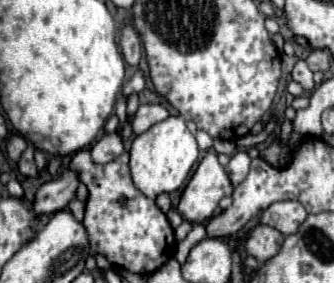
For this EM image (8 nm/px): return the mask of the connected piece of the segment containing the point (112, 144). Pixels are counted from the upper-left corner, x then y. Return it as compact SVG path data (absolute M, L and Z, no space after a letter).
M112 133L112 135L104 135L92 149L92 159L96 163L108 163L112 159L116 159L118 155L124 153L124 145L120 141L120 133Z

